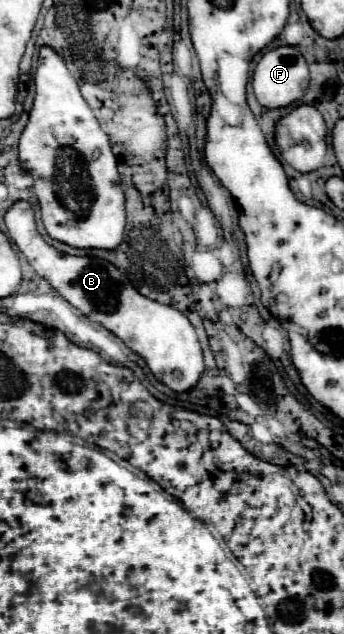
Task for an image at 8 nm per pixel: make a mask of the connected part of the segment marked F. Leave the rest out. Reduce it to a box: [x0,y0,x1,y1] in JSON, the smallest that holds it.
[252,47,310,109]

